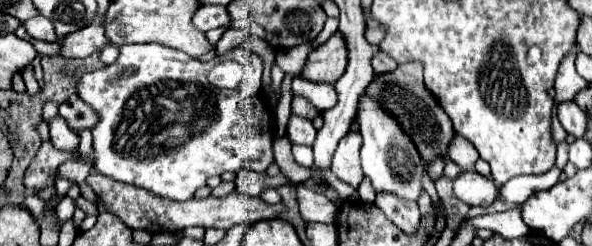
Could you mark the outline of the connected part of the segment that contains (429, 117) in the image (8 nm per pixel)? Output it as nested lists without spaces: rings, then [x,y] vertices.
[[[411,61],[411,63],[399,65],[391,73],[375,75],[373,83],[365,89],[363,97],[379,101],[381,107],[385,107],[389,111],[389,115],[393,115],[397,119],[401,129],[413,139],[413,143],[415,143],[423,161],[431,163],[437,157],[447,159],[447,149],[449,149],[451,139],[455,137],[455,131],[453,131],[449,115],[439,107],[435,97],[423,85],[421,61]]]

